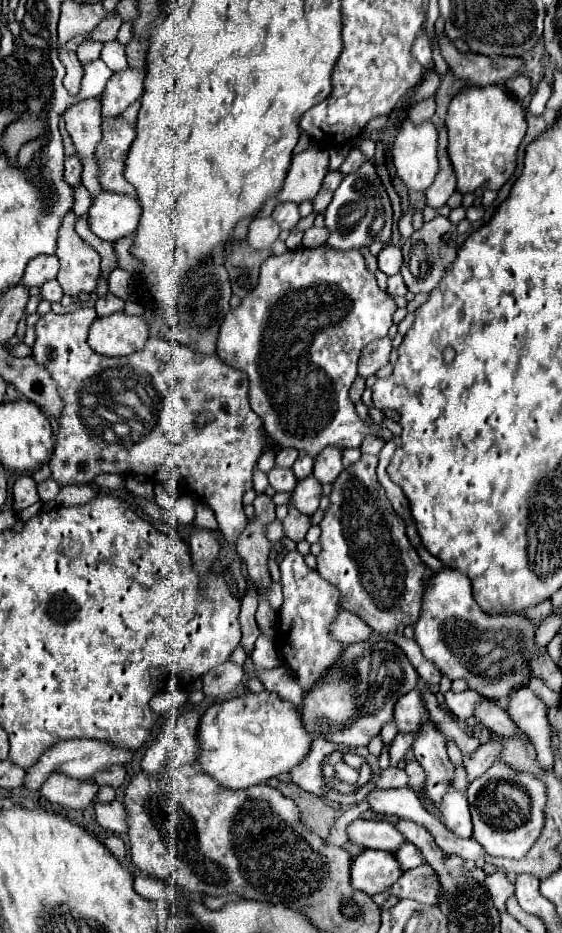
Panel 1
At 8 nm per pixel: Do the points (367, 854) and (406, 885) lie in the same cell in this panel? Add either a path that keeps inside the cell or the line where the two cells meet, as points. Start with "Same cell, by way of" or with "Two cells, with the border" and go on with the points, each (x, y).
Two cells, with the border (372, 896), (382, 893), (382, 891), (396, 883), (399, 876), (402, 876), (403, 870)

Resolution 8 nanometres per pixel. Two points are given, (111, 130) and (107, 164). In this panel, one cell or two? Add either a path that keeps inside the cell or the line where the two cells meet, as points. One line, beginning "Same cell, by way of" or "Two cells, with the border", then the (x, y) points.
Same cell, by way of (107, 155)

